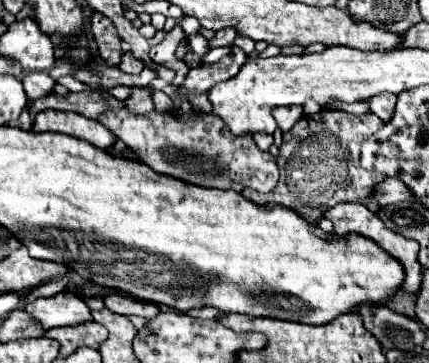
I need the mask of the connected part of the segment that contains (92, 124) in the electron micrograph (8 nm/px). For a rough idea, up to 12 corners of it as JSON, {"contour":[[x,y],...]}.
{"contour":[[45,109],[33,131],[65,133],[99,149],[115,143],[115,135],[99,121]]}

